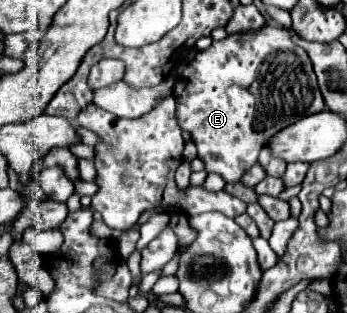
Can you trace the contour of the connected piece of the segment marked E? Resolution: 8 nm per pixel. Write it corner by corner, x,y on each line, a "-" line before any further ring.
272,24
260,30
228,34
224,40
214,40
210,48
200,50
174,84
174,98
178,104
178,124
196,142
198,158
206,162
208,172
218,172
226,182
240,182
242,174
258,162
260,150
274,134
326,108
308,54
292,42
282,26

